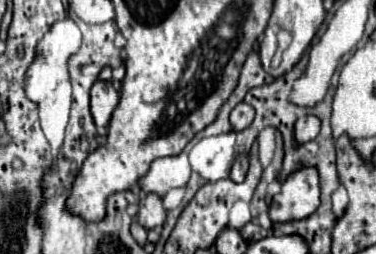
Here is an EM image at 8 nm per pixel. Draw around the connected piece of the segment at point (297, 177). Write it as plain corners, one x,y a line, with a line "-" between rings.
300,167
290,173
282,183
278,195
270,205
270,219
274,223
286,223
310,217
320,205
320,183
316,167

